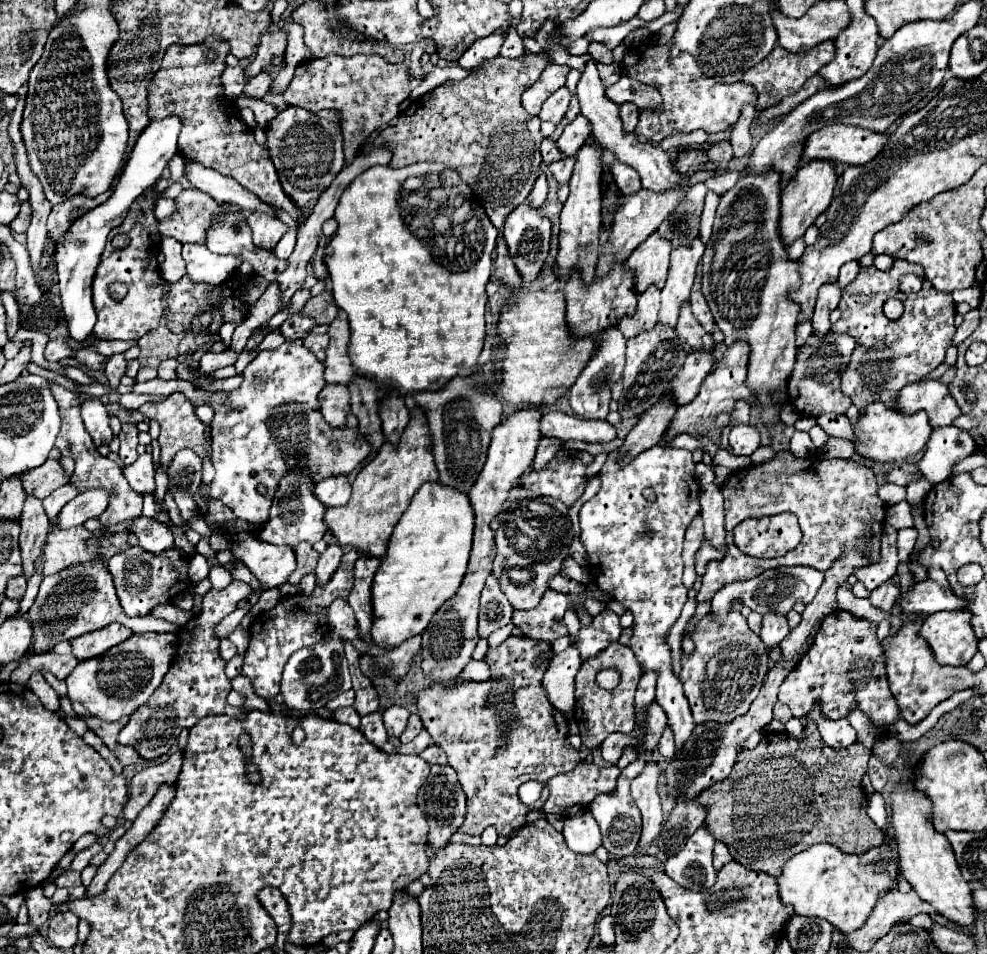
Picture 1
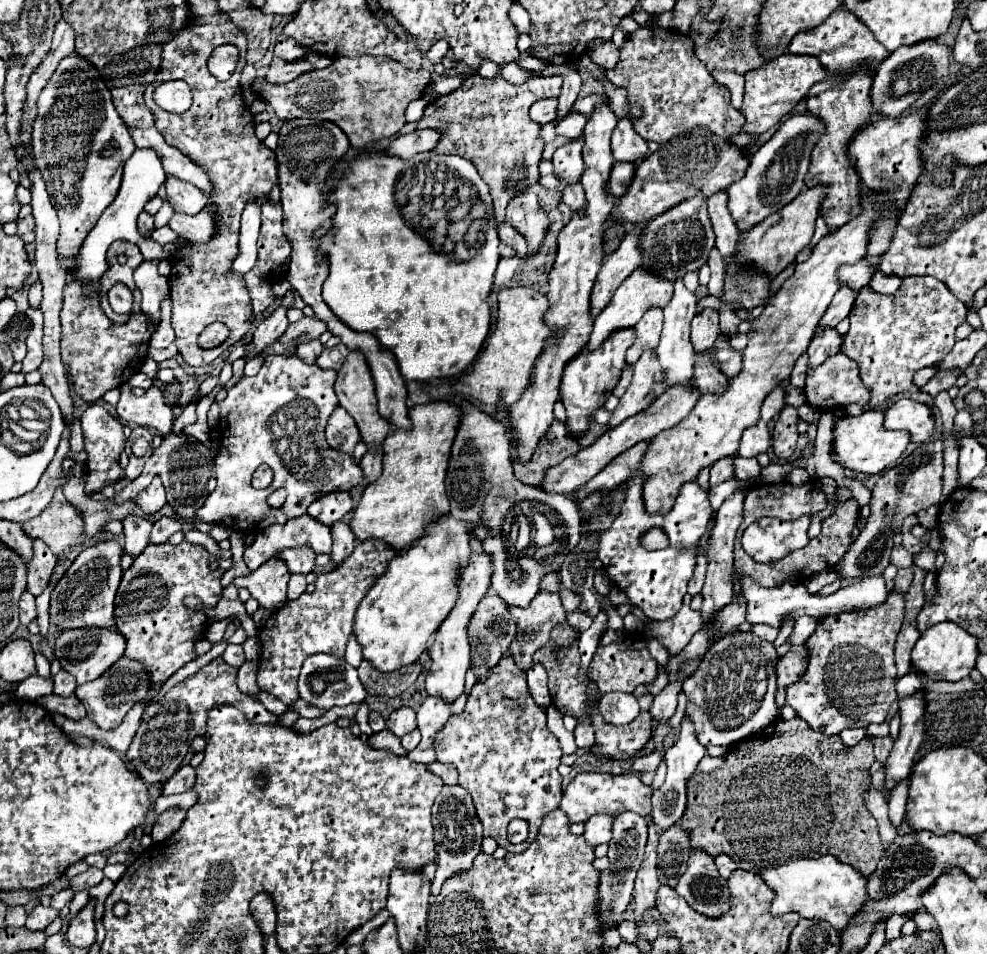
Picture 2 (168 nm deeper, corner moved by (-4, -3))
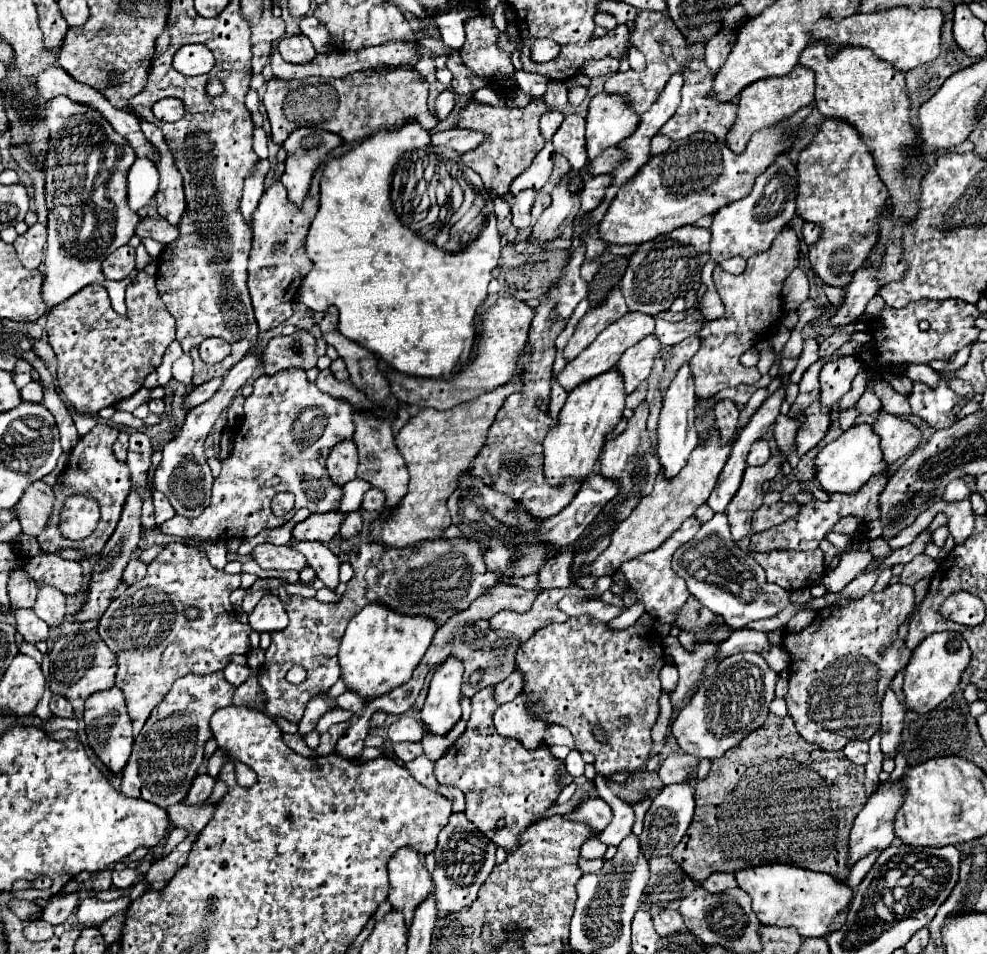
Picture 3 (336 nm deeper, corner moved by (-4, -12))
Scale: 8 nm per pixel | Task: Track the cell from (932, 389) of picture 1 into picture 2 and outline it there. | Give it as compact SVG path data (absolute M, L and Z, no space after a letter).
M901 398L885 410L883 426L887 430L905 430L911 434L911 442L927 442L933 436L935 420L931 408L911 398Z

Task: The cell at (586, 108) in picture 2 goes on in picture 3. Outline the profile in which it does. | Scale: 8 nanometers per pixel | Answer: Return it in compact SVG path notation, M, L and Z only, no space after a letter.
M550 80L547 84L547 91L543 95L545 103L551 107L551 109L563 109L563 105L568 103L568 89L566 85L561 81Z

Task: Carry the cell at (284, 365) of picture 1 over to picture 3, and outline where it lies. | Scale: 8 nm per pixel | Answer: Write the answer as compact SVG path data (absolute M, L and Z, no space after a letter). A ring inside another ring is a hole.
M283 369L275 375L261 375L259 379L253 381L253 393L245 399L243 417L233 427L233 449L229 457L221 461L223 469L213 483L213 497L209 507L205 507L205 511L195 519L183 519L181 515L175 515L161 525L161 531L181 539L187 537L213 539L213 541L229 541L235 537L249 539L259 535L263 529L275 529L283 525L301 507L309 509L311 513L327 513L329 509L337 509L343 499L343 487L333 485L325 469L325 461L331 447L337 441L353 437L351 413L353 409L347 401L335 399L333 395L319 391L317 385L307 379L303 369ZM281 491L289 491L295 495L295 509L285 517L275 517L271 513L269 503Z

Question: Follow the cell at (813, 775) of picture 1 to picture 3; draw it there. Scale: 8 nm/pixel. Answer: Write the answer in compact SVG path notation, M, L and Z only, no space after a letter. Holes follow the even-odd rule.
M789 717L785 719L775 719L775 721L765 721L765 725L761 729L757 729L757 733L751 733L749 737L745 737L745 741L741 741L741 745L729 749L729 753L725 753L725 757L713 759L711 761L713 767L709 771L709 775L699 781L695 785L695 817L685 833L685 837L679 841L677 849L673 849L671 857L685 869L685 873L695 881L701 883L705 881L711 873L715 871L725 871L725 873L737 873L741 869L747 867L759 867L759 865L767 865L767 863L783 863L783 865L795 865L801 869L811 869L811 871L821 871L821 873L829 873L833 877L837 877L837 881L847 881L849 877L849 833L853 827L853 819L857 817L857 813L861 811L861 807L867 801L865 789L863 789L863 775L865 769L861 765L855 765L853 761L849 761L843 751L837 753L829 753L819 749L817 745L809 745L793 727L793 721ZM783 761L797 761L801 765L783 765Z

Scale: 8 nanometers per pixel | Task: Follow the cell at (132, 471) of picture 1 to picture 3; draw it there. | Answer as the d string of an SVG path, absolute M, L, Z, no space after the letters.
M161 491L153 493L153 505L155 505L155 523L163 525L169 517L175 515L175 509L169 505L167 497Z

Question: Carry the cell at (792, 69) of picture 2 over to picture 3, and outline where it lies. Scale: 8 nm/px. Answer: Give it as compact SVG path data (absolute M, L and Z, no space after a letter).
M795 65L793 71L787 73L785 77L767 77L767 79L755 81L753 85L747 85L739 95L737 119L727 137L729 149L735 153L741 153L755 131L767 129L773 123L789 119L799 109L813 105L813 101L815 101L815 73L803 65Z

